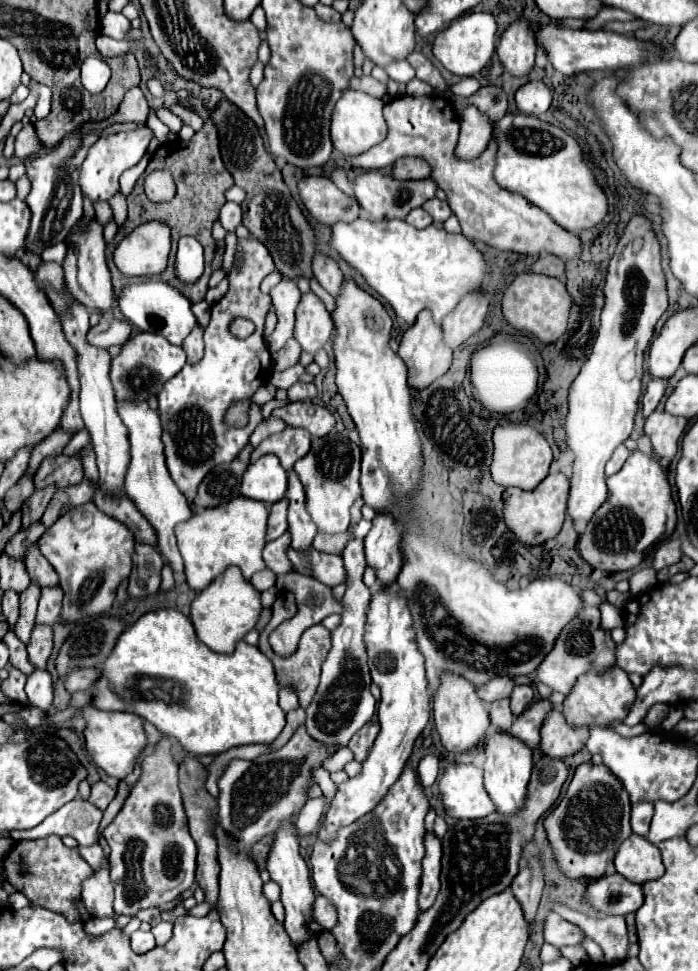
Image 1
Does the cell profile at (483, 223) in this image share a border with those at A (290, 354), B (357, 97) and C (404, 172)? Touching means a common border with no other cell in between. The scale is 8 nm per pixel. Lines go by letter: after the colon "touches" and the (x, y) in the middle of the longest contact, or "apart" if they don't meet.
A: apart
B: touches (377, 143)
C: touches (414, 157)

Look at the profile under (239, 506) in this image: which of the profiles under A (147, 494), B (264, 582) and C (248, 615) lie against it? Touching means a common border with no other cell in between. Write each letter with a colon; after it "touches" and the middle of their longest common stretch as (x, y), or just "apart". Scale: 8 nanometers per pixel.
A: touches (177, 543)
B: touches (255, 573)
C: touches (222, 572)

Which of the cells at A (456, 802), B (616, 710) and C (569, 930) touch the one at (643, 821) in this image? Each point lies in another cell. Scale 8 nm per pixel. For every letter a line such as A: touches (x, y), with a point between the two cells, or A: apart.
A: apart
B: apart
C: apart

